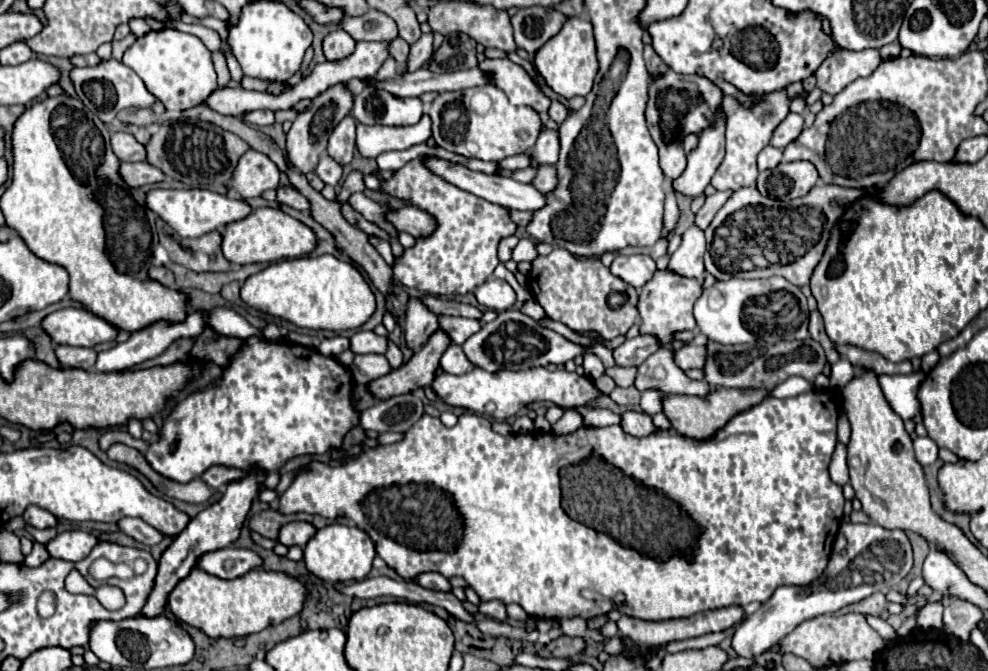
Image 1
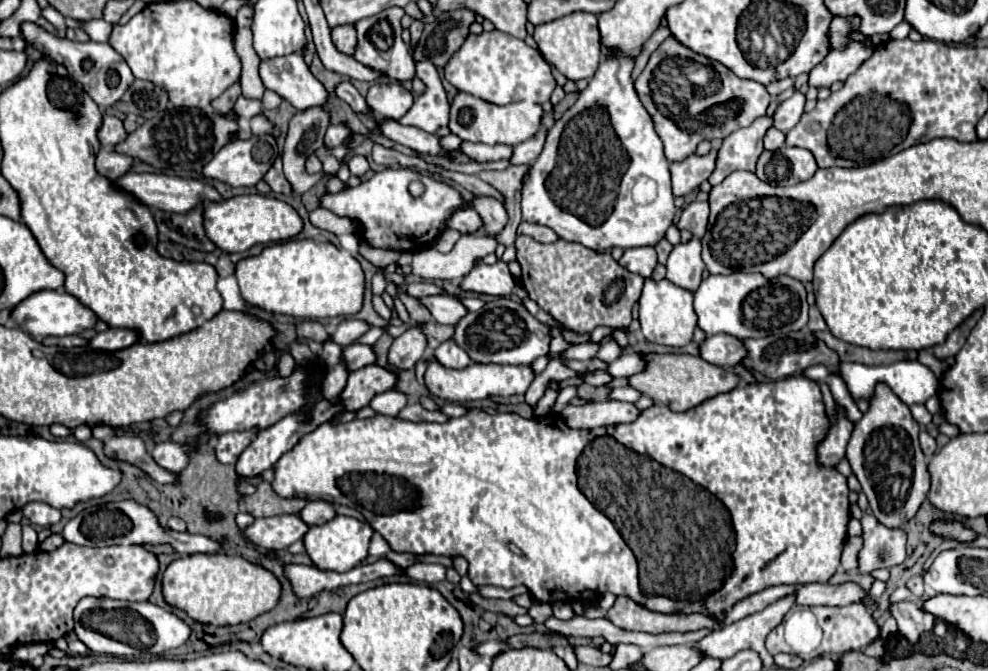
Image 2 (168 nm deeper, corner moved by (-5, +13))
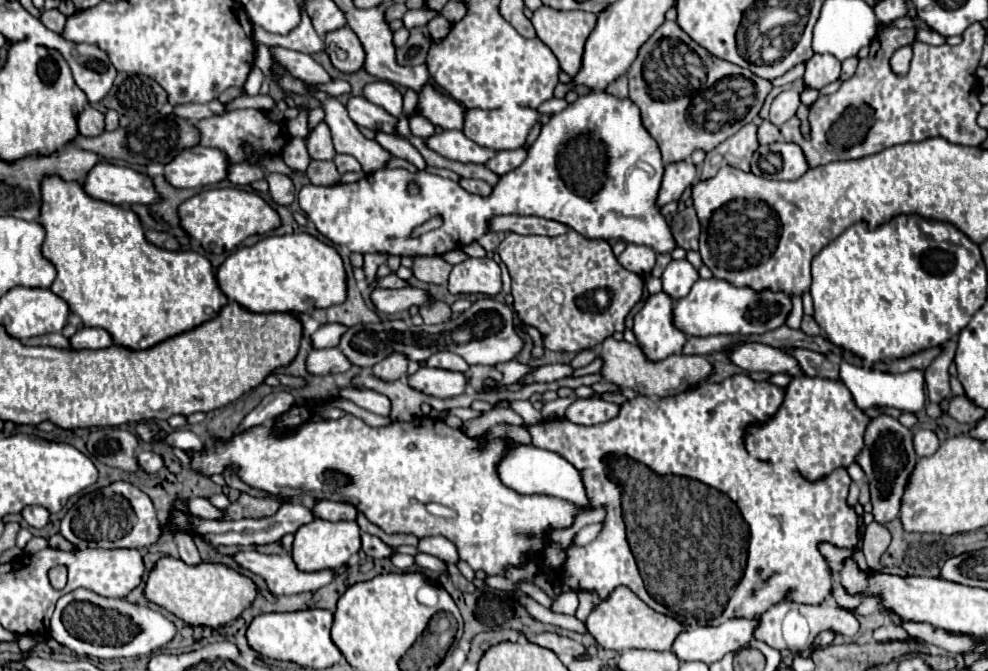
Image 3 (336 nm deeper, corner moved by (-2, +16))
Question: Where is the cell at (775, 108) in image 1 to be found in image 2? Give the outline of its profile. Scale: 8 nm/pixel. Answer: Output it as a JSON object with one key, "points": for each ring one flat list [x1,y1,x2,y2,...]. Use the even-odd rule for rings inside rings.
{"points":[[773,117,755,119,749,127,741,127,723,139,717,155,717,167,709,177,711,185,719,185,733,171,755,171,757,159,763,153,763,137,773,125]]}

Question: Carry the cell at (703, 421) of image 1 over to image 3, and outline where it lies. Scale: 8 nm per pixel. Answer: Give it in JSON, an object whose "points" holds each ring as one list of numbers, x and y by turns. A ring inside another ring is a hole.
{"points":[[606,338,600,348,598,348,598,356,602,358,602,378,606,382,614,382,622,388,632,388,636,394,640,396,674,396,678,392,684,392,690,386,696,386,700,380,708,378,712,372,710,362,704,356,682,356,682,354,674,354,668,356,666,360,658,362,658,364,650,364,650,360,646,360,646,356,642,356,642,348,638,348,638,344,628,344,628,342,616,342,614,338]]}

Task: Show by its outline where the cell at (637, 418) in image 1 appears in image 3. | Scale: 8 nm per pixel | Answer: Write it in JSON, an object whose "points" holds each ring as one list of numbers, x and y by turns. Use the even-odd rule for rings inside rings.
{"points":[[578,398,566,410,566,418,574,420,576,424,600,424,612,420,618,414,618,404,606,402,602,398]]}

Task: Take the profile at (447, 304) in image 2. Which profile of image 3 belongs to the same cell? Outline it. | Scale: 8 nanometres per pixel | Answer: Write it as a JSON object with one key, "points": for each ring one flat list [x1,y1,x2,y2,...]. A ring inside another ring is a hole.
{"points":[[406,286,400,290,374,288,370,294,370,300,376,306,376,310,384,314,396,314,396,312,408,310,410,306,424,306,432,302,432,298,424,290,418,290,412,286]]}

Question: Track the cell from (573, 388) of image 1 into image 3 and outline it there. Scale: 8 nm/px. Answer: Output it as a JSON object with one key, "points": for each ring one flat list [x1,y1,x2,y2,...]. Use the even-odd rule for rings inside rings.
{"points":[[420,366,420,370,408,376,408,386,436,398,450,398,458,396,466,388,466,376,460,372,446,372,438,368]]}

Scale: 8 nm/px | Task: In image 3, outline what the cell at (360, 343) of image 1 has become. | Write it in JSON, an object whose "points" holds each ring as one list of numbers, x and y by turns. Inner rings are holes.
{"points":[[324,324,320,326,312,336,312,348,334,348,342,336,342,332,346,332,346,326,342,324]]}

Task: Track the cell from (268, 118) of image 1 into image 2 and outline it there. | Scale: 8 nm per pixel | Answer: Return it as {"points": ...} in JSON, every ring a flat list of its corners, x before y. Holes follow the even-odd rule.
{"points":[[239,97,235,103,235,115,241,119,251,119,255,115,259,115,263,111,263,103,261,99,247,99,247,97]]}

